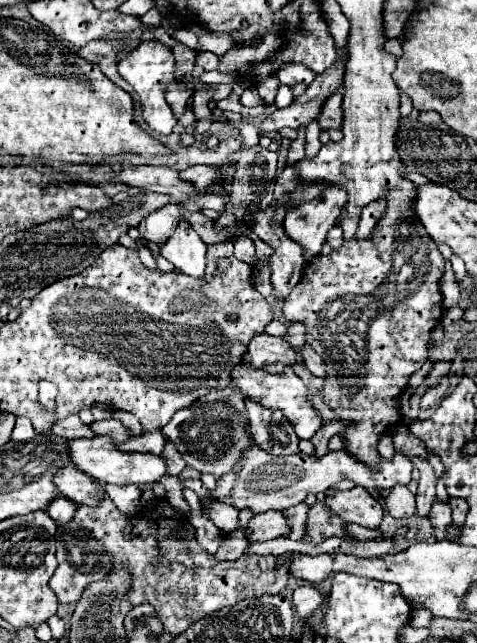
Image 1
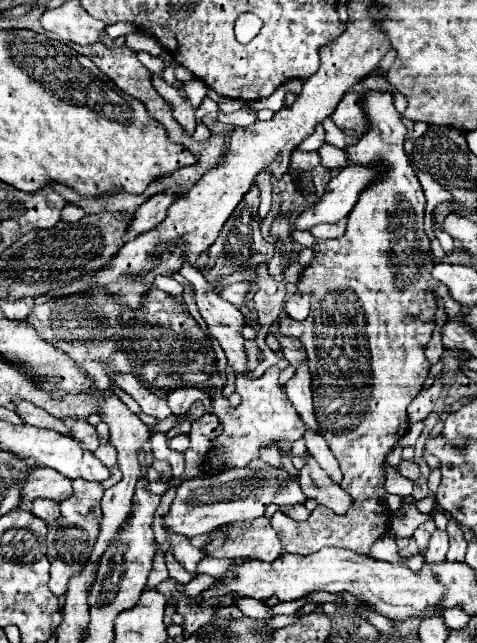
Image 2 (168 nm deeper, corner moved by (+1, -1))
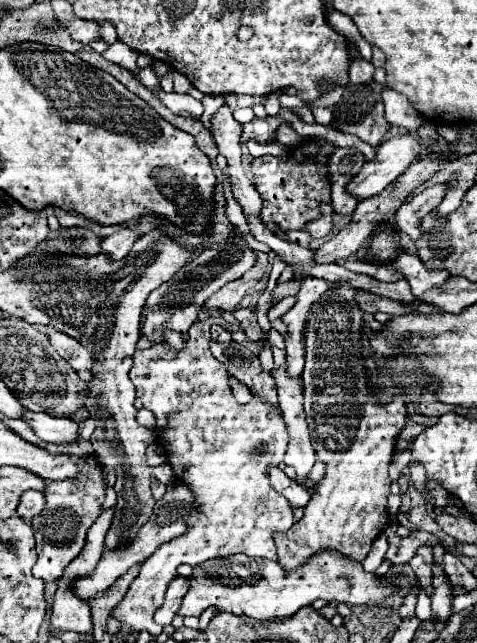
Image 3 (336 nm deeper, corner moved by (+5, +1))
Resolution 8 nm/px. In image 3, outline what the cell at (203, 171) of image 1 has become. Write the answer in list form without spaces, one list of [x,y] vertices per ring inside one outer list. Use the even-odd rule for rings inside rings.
[[[128,228],[128,230],[118,230],[118,232],[114,232],[112,236],[104,238],[100,246],[102,246],[102,252],[104,252],[108,258],[112,258],[112,260],[122,260],[122,258],[130,252],[134,240],[136,240],[136,232]]]

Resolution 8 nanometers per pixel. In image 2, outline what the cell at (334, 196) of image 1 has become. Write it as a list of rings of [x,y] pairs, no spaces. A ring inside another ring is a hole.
[[[368,166],[342,168],[340,174],[328,182],[328,190],[320,196],[320,200],[294,218],[294,228],[310,232],[322,222],[338,222],[346,218],[368,178],[372,178],[372,170],[368,170]]]

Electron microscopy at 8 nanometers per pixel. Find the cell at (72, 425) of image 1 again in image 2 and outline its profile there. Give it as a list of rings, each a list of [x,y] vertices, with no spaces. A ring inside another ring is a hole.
[[[20,402],[20,410],[16,410],[18,416],[22,416],[22,420],[30,426],[36,426],[36,428],[52,428],[60,434],[68,434],[68,428],[58,420],[54,418],[52,414],[48,414],[44,408],[38,408],[38,406],[32,406],[30,402]]]

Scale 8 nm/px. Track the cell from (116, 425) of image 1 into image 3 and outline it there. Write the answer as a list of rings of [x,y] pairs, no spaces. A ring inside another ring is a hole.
[[[30,410],[22,412],[22,420],[34,430],[34,434],[44,440],[44,442],[52,442],[52,444],[66,444],[72,442],[80,430],[78,430],[78,422],[70,420],[70,418],[54,418],[50,414],[36,414]]]

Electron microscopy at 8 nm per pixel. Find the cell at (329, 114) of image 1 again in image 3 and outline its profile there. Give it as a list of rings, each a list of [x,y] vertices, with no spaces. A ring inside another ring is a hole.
[[[374,80],[368,84],[348,86],[340,104],[332,108],[332,114],[340,132],[354,134],[370,146],[378,146],[390,130],[390,124],[384,118],[382,84]]]

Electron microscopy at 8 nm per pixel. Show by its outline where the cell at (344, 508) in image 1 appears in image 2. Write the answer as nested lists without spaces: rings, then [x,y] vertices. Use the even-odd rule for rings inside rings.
[[[312,458],[300,470],[298,478],[300,478],[300,486],[304,486],[304,494],[308,494],[308,498],[316,498],[318,504],[330,508],[334,514],[342,516],[354,506],[350,494],[342,486],[334,484],[328,478],[328,474],[318,466],[318,462],[314,462]]]

